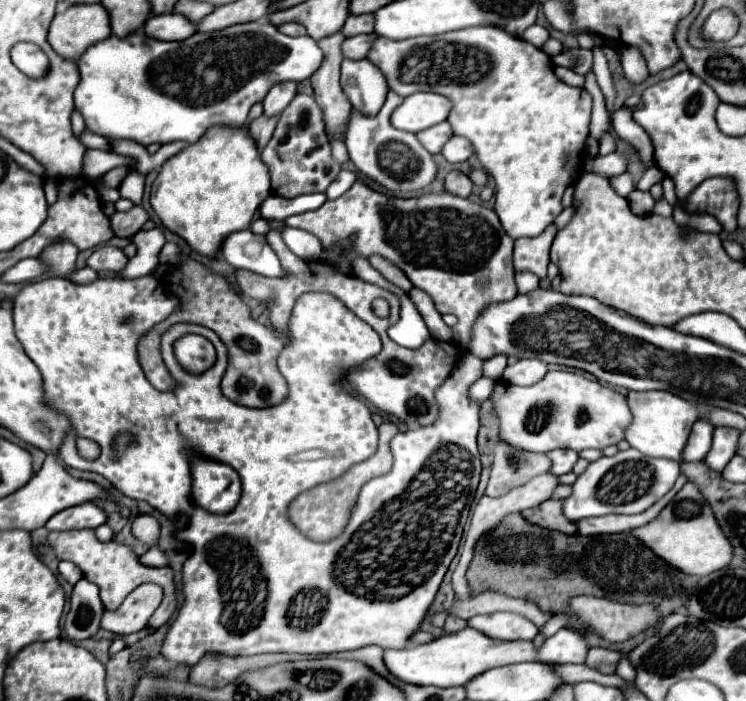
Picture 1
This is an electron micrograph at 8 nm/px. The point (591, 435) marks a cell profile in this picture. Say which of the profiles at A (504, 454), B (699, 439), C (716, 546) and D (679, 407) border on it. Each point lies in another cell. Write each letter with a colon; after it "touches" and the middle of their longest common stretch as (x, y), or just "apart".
A: touches (521, 448)
B: apart
C: apart
D: touches (631, 415)

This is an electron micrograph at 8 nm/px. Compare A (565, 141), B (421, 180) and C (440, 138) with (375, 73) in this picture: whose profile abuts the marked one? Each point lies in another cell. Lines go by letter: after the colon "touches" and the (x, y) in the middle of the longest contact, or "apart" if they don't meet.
A: touches (380, 70)
B: touches (372, 114)
C: apart

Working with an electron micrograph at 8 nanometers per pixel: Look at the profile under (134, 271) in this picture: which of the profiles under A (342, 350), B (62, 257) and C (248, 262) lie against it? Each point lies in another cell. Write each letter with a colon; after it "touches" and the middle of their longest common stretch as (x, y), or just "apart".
A: touches (123, 278)
B: apart
C: apart

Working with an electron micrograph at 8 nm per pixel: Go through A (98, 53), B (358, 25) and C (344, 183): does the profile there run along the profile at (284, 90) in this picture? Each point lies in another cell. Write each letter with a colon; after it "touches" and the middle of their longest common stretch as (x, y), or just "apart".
A: touches (278, 83)
B: apart
C: apart

